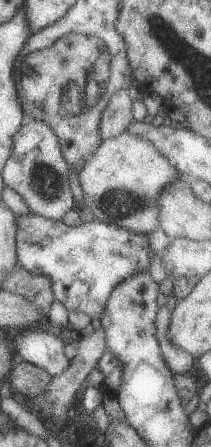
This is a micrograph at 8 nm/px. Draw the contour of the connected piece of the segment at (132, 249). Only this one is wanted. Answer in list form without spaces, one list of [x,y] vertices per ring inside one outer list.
[[[32,213],[19,217],[19,227],[19,261],[31,273],[52,279],[57,300],[67,310],[85,312],[94,320],[103,320],[114,291],[128,279],[150,272],[159,254],[152,249],[150,235],[97,219],[75,227]]]

